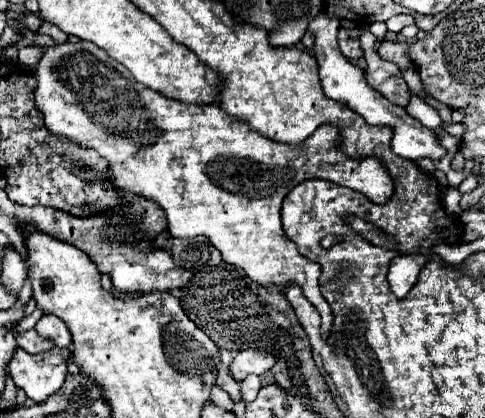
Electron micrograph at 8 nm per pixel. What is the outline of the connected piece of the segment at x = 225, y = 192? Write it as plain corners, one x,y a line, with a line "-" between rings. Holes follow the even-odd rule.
84,40
76,44
66,42
48,46
34,74
38,78
38,88
34,92
36,108
44,114
46,128
52,134
68,136
72,142
94,148
100,156
104,156
110,162
114,184
122,190
156,202
164,210
168,220
168,232
174,238
206,236
208,240
212,240
214,248
220,250
224,262
242,268
248,278
252,278
264,288
276,286
278,290
286,290
294,284
300,286
306,300
312,302
312,306
320,312
322,336
330,336
334,316
318,286
320,264
314,264
304,258
298,252
296,244
292,244
292,240
284,236
280,222
282,200
300,182
320,178
358,190
374,204
386,204
394,192
394,182
388,168
378,158
366,156
354,160
350,156
344,156
344,152
338,148
340,130
332,124
320,126
302,144
290,146
270,140
260,132
252,132
248,124
228,116
228,112
216,104
196,106
176,102
166,96
162,98
160,92
140,84
128,68
114,62
102,48
-
154,136
154,144
142,146

